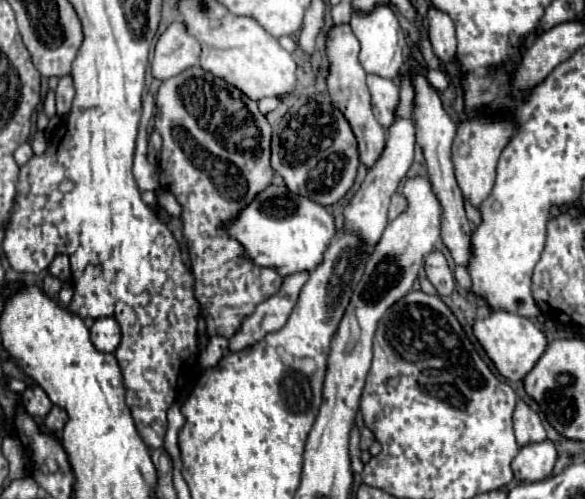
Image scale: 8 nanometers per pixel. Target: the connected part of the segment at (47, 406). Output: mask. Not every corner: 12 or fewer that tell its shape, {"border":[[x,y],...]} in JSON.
{"border":[[38,385],[22,393],[32,417],[46,417],[52,401]]}

